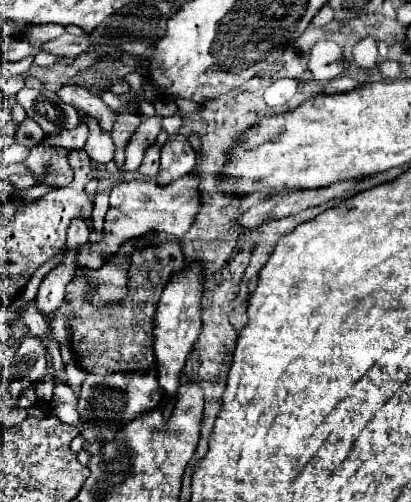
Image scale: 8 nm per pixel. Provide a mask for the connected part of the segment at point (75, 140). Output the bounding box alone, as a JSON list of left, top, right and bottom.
[44,123,88,149]

